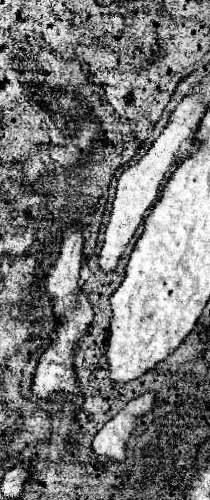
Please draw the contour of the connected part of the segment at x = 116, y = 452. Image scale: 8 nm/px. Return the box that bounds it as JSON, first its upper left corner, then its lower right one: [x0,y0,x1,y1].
[93,393,155,465]

